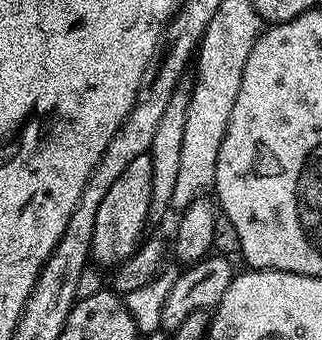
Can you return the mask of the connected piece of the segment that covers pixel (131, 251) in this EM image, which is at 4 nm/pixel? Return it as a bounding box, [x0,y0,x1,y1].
[92,155,151,268]

